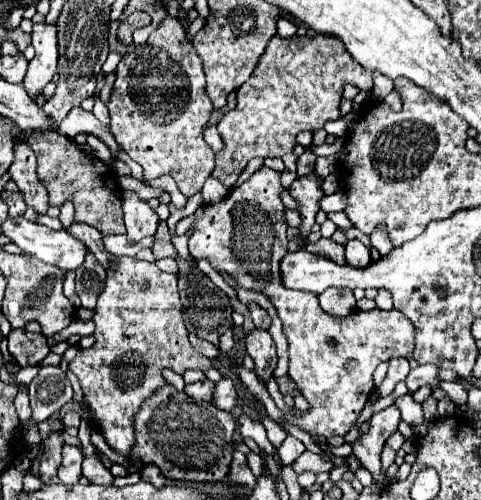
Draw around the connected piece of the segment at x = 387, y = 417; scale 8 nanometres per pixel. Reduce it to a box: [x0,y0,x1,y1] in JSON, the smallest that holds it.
[353,405,401,481]

